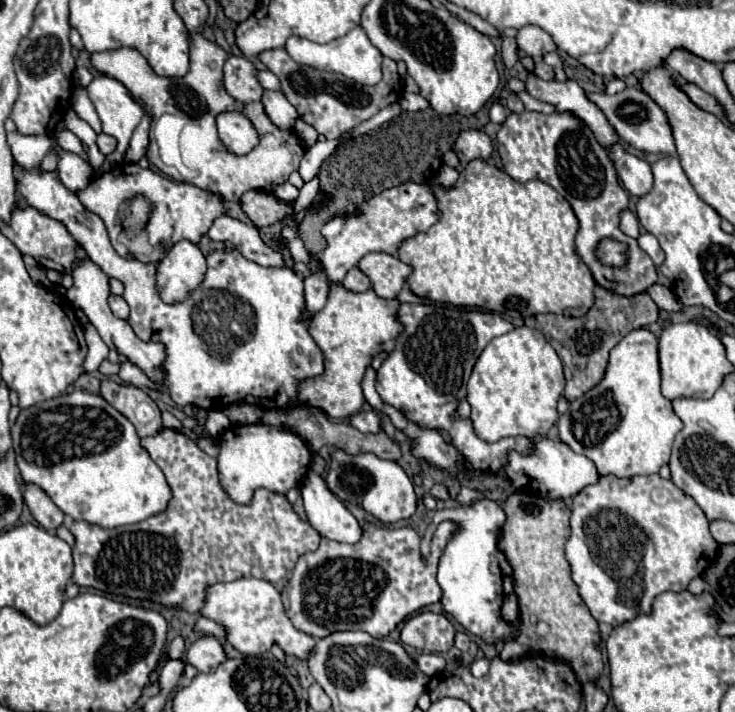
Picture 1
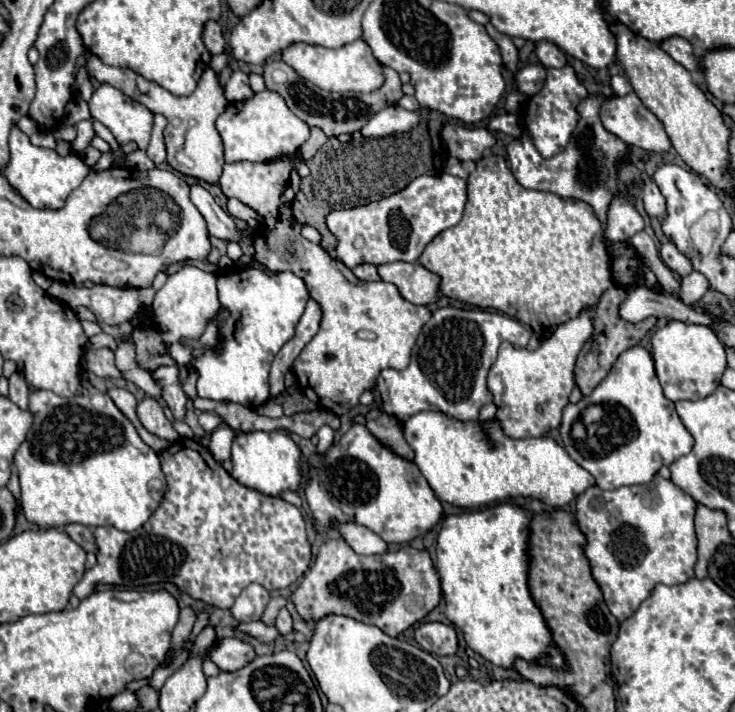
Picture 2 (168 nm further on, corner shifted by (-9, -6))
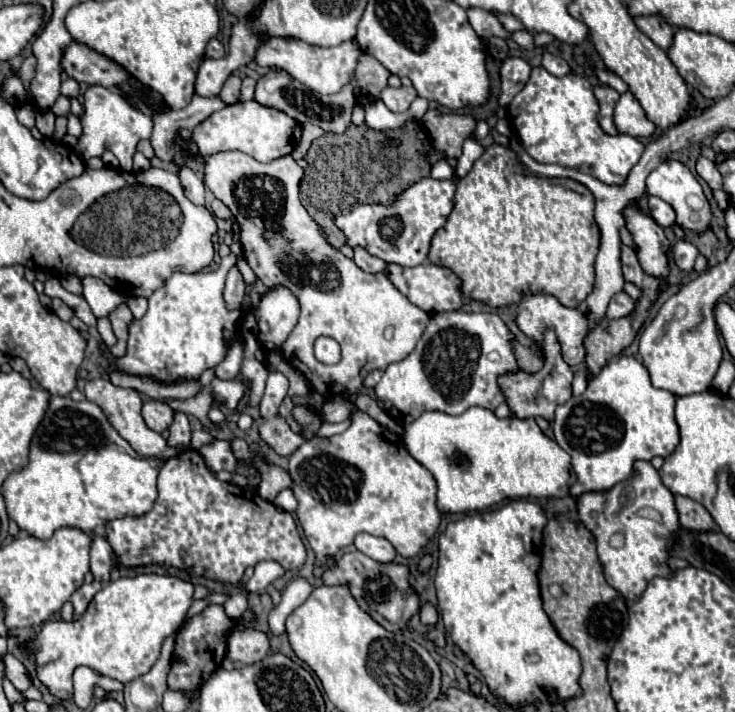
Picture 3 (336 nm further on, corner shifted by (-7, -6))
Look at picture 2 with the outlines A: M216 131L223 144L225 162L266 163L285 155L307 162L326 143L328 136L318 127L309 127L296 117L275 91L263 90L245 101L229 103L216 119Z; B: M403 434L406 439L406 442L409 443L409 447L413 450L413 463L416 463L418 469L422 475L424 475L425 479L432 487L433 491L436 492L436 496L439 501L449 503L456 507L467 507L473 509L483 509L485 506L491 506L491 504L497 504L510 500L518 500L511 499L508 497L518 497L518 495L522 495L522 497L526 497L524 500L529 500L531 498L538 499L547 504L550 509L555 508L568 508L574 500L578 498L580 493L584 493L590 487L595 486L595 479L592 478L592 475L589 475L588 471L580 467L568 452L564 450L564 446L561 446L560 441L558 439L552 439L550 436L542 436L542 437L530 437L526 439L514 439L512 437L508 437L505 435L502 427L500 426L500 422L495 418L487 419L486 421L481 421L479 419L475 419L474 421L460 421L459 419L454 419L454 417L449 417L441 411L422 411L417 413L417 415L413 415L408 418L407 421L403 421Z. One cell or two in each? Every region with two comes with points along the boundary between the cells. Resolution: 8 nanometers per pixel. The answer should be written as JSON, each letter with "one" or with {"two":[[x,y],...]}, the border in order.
{"A":{"two":[[310,127],[308,137],[294,153],[294,156]]},"B":"one"}

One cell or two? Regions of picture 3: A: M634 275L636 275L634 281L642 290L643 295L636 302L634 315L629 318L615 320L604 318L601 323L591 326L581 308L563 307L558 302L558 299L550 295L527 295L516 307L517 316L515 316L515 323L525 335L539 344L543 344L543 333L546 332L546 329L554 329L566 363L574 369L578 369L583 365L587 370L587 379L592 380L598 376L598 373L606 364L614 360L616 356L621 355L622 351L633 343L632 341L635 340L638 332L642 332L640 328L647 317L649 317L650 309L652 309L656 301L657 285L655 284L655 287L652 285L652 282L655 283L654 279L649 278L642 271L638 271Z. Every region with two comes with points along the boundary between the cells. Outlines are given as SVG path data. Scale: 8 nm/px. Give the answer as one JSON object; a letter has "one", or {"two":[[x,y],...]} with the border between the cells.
{"A":{"two":[[591,326],[584,335],[582,342],[584,350],[583,364]]}}

